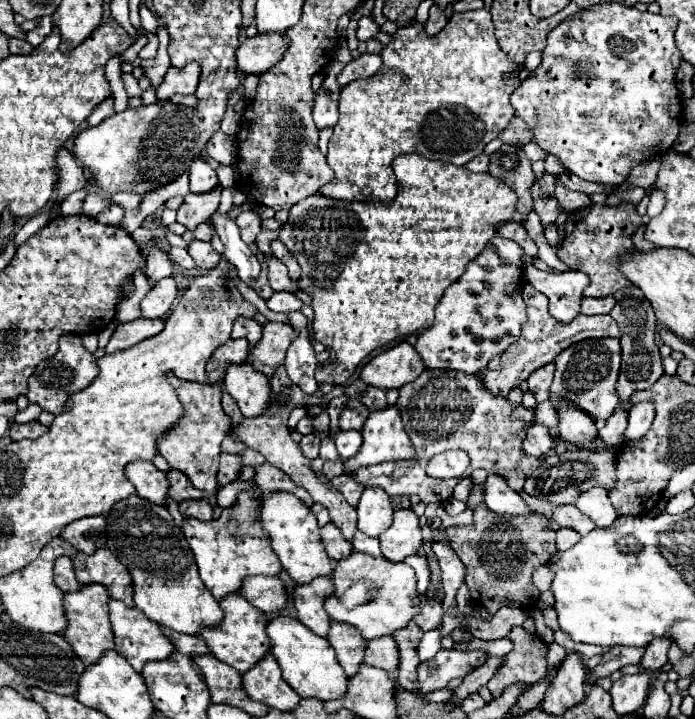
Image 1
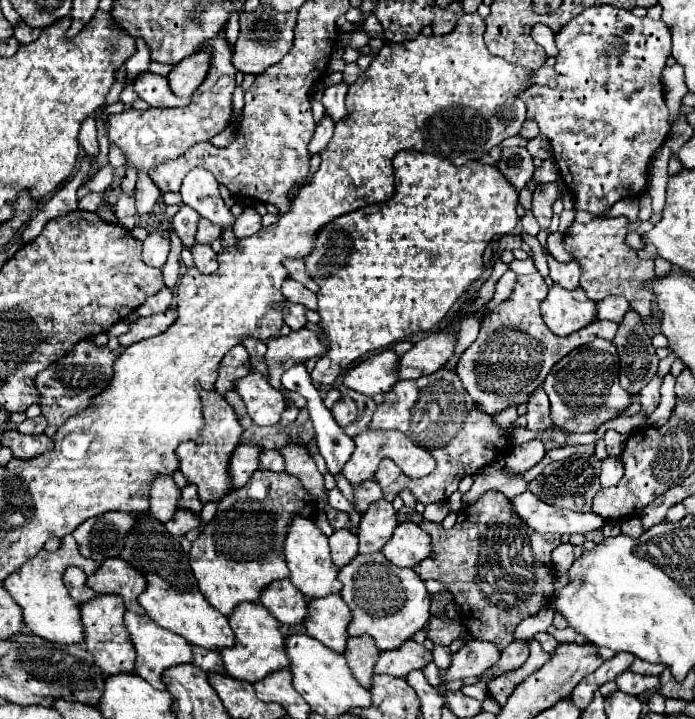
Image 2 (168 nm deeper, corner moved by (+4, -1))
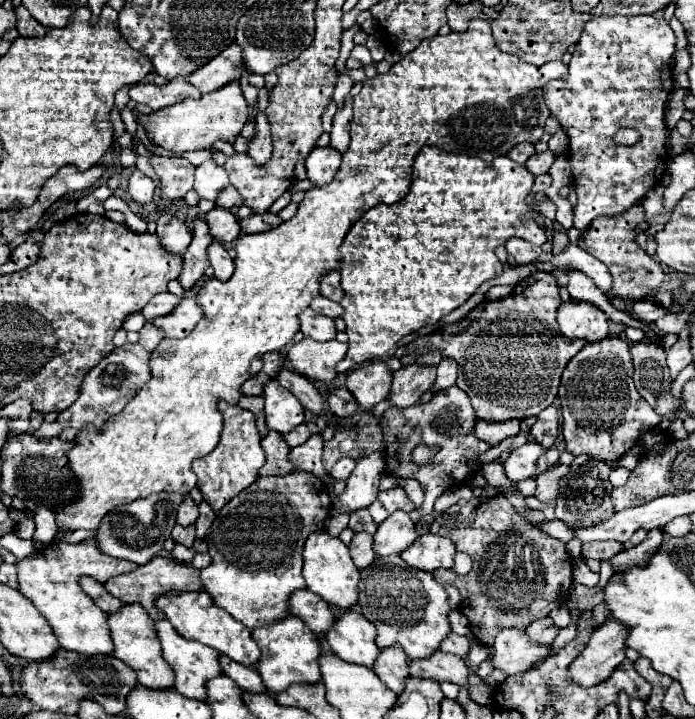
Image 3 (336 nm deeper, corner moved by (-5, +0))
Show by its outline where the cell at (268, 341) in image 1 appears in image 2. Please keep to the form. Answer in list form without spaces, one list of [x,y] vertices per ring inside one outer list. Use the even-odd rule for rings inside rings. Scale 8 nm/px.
[[[300,328],[292,330],[288,336],[276,336],[266,342],[268,352],[264,356],[264,362],[268,366],[268,382],[283,393],[287,400],[292,400],[298,409],[306,407],[306,400],[296,392],[286,390],[280,384],[280,376],[294,364],[304,362],[312,356],[322,356],[326,348],[320,344],[314,332]]]

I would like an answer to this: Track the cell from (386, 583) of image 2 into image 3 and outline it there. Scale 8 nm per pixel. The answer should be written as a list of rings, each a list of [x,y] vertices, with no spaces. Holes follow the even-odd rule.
[[[373,565],[363,569],[359,581],[359,611],[377,627],[377,645],[381,649],[399,643],[409,659],[431,657],[451,633],[447,591],[431,573],[413,567]]]

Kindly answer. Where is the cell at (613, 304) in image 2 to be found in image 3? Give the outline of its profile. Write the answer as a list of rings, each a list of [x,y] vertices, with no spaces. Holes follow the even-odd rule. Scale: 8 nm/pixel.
[[[637,301],[637,303],[631,305],[631,313],[635,317],[639,317],[643,323],[651,325],[653,321],[663,317],[666,314],[666,310],[659,305],[655,305],[655,303],[651,303],[651,301]]]

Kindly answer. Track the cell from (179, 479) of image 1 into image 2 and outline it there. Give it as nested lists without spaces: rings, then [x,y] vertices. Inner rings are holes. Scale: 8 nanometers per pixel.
[[[186,484],[186,486],[182,488],[182,496],[180,496],[178,506],[188,508],[188,510],[192,510],[192,512],[196,512],[196,514],[200,514],[200,510],[202,510],[202,502],[200,502],[200,500],[198,500],[198,496],[196,496],[196,486]]]

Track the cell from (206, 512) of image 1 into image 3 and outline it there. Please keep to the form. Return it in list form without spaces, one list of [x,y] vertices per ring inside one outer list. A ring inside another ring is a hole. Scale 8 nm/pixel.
[[[175,525],[175,529],[173,529],[173,533],[171,533],[171,537],[173,537],[173,541],[175,543],[181,543],[181,545],[185,545],[185,547],[193,547],[193,543],[195,543],[195,525],[189,525],[189,527],[181,527],[181,525]]]

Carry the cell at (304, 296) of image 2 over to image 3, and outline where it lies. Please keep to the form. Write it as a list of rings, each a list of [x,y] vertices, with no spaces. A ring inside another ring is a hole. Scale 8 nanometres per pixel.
[[[319,295],[317,299],[313,299],[311,309],[317,311],[319,315],[325,315],[325,317],[331,317],[331,319],[337,319],[337,317],[343,315],[341,305],[335,303],[335,301],[331,301],[331,299],[327,299],[327,297],[323,297],[323,295]]]

